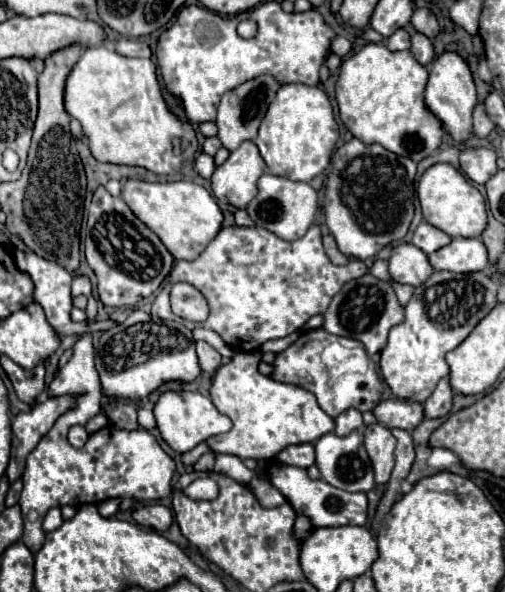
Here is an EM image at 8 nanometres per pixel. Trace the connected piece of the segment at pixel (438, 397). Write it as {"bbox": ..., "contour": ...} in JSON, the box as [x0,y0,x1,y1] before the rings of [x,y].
{"bbox":[425,378,453,418],"contour":[[[443,378],[425,402],[425,418],[445,416],[451,412],[451,408],[453,408],[453,388],[449,384],[449,378]]]}

